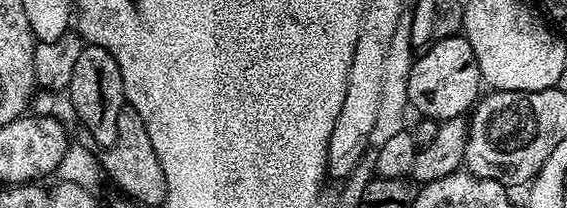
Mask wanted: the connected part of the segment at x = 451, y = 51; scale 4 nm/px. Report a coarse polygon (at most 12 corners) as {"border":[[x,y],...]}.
{"border":[[464,35],[434,40],[409,72],[412,108],[438,123],[483,89]]}

